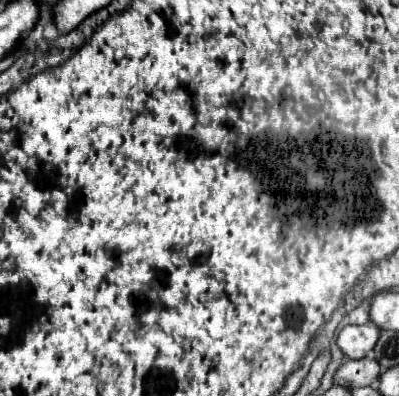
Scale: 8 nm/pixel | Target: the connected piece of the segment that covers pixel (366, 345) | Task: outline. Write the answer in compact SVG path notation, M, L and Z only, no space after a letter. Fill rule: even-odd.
M373 322L363 326L345 326L337 336L337 344L347 354L347 358L359 360L359 358L365 358L369 350L373 350L379 336L381 336L381 330L377 330Z

